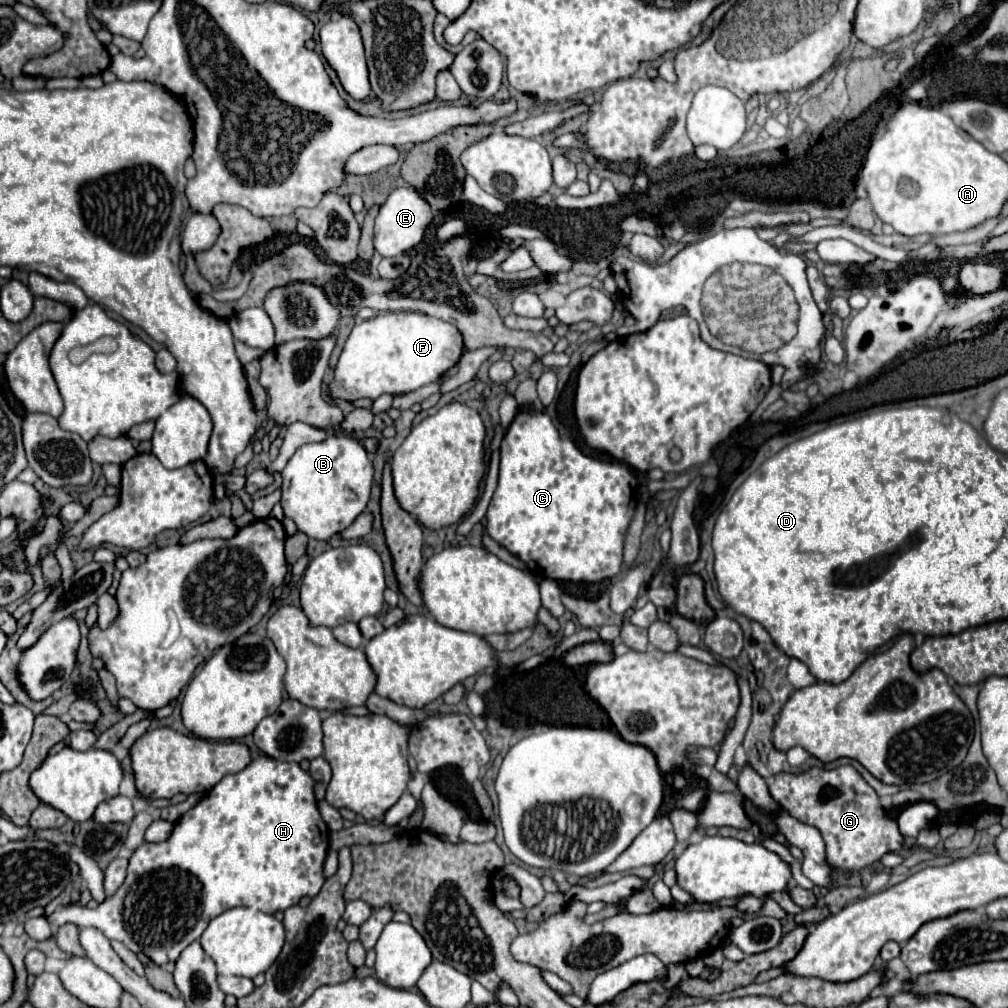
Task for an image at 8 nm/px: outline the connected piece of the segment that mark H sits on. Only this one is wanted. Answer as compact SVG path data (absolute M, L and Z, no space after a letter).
M258 755L252 759L252 763L242 769L240 773L234 773L234 775L226 775L222 777L222 781L218 785L214 785L192 809L188 809L174 825L172 829L172 835L164 841L164 843L144 843L140 849L136 849L130 857L130 865L128 865L128 877L126 881L122 883L122 887L108 899L104 901L102 905L98 905L96 909L88 909L88 907L82 907L82 905L70 905L70 907L64 907L64 909L56 909L52 915L44 915L48 919L48 923L58 929L60 925L64 923L74 923L78 927L94 927L94 929L100 929L108 939L114 939L114 941L120 941L124 943L130 951L134 953L144 953L148 955L156 965L164 965L168 961L176 961L180 951L184 947L188 947L192 941L196 941L204 929L208 927L208 923L218 917L220 913L232 909L232 907L252 907L252 909L258 909L262 913L270 913L274 915L276 911L286 911L288 907L292 905L298 905L298 901L302 897L314 897L320 887L324 885L324 875L322 875L322 865L324 865L324 859L326 859L326 851L328 851L328 827L326 823L322 821L320 817L320 811L316 807L316 799L314 799L314 779L310 777L308 771L302 771L298 763L284 763L284 761L276 761L272 757L266 757L266 755Z

